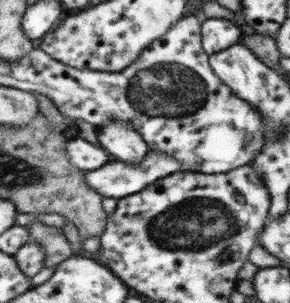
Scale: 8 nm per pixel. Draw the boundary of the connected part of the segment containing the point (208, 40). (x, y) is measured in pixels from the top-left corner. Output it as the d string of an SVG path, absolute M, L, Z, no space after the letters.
M207 19L201 26L201 48L209 56L239 43L242 30L227 19Z

